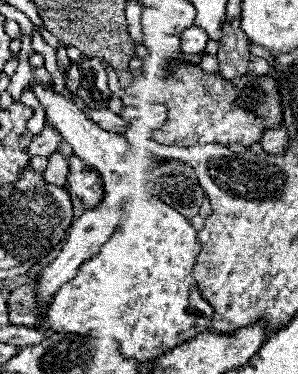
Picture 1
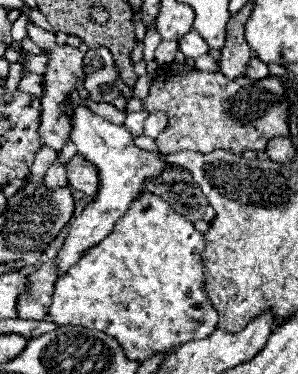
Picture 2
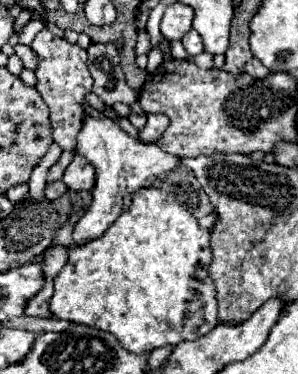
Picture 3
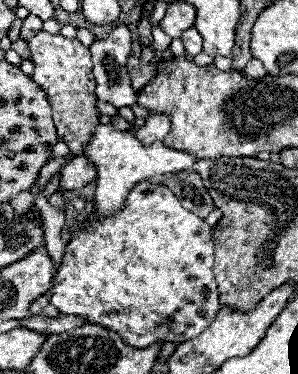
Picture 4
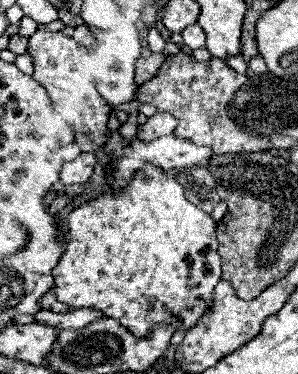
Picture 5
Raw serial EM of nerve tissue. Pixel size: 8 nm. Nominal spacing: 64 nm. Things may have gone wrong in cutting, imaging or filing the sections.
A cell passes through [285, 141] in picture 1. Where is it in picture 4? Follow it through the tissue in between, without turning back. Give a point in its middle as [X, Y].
[297, 159]

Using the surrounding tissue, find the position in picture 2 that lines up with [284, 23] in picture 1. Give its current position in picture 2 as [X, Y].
[283, 29]

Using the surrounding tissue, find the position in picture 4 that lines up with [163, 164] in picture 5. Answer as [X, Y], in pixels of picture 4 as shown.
[160, 168]

